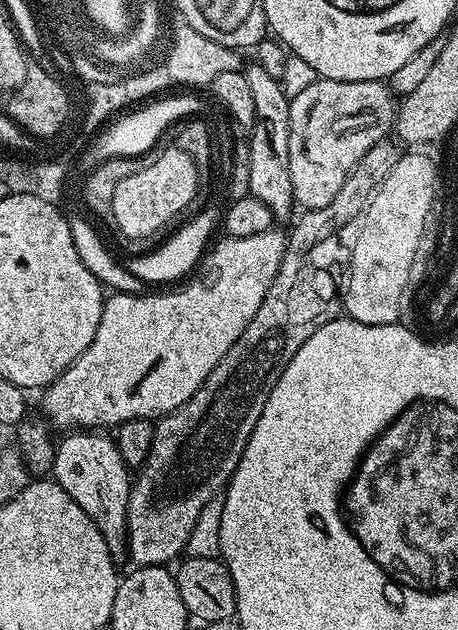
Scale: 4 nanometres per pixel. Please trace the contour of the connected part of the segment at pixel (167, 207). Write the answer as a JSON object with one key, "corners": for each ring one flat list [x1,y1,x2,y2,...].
{"corners":[[164,148,157,161,144,163,138,174,121,178,113,190,113,224,131,240,155,236,178,212,183,212,201,191,197,178,197,165,185,150]]}

